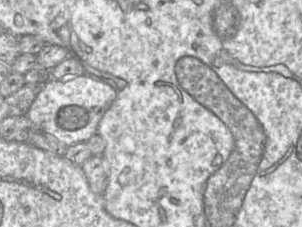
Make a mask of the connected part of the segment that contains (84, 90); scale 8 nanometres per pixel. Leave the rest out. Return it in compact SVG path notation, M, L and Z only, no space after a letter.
M82 74L67 79L49 79L43 84L26 116L37 131L53 136L66 146L86 142L116 98L115 89L106 82Z

